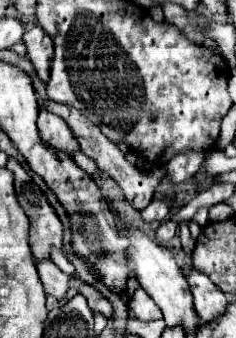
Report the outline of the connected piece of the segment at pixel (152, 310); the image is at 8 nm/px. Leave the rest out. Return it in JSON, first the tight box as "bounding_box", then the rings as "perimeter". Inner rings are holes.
{"bounding_box":[130,288,162,320],"perimeter":[[[138,288],[130,296],[130,308],[132,308],[132,312],[134,312],[134,316],[138,320],[156,320],[156,318],[162,318],[162,312],[158,310],[156,302],[142,288]]]}

